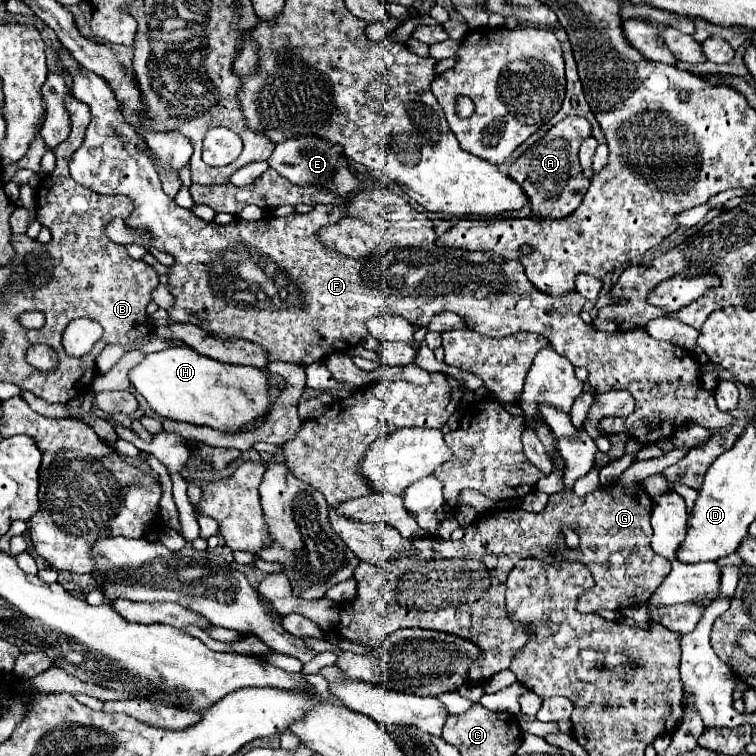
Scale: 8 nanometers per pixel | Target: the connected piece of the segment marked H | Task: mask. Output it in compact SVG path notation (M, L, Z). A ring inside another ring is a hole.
M173 345L149 353L143 363L129 373L129 379L159 417L191 425L207 425L223 433L237 433L249 425L257 425L271 403L267 373L263 369L221 363L199 355L187 345Z

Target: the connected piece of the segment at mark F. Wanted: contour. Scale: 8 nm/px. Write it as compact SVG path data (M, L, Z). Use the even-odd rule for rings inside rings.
M59 45L59 49L55 51L55 57L59 59L61 69L63 69L67 75L71 75L71 79L73 79L73 83L71 83L71 93L73 93L79 101L83 101L83 103L87 103L87 105L91 107L91 117L93 117L91 123L89 123L89 127L87 127L87 133L85 133L85 143L75 151L69 162L70 175L79 185L89 187L89 189L93 189L96 193L103 195L127 195L127 197L131 199L131 203L135 205L135 209L133 209L133 213L125 219L125 225L127 225L129 229L135 229L137 233L149 233L149 235L151 235L151 245L153 245L153 247L157 247L159 251L165 251L165 253L169 253L169 255L175 257L175 263L169 267L169 285L167 285L169 293L175 297L173 307L167 311L167 321L169 321L169 323L193 323L193 325L199 325L203 331L211 331L211 333L217 335L217 337L225 335L225 339L227 339L227 337L247 339L247 341L253 341L253 343L263 345L263 347L269 351L269 359L271 359L271 361L287 361L287 363L295 363L295 365L307 367L307 365L311 365L311 363L315 363L315 361L325 359L327 355L331 355L331 353L335 353L335 351L343 351L343 349L345 349L345 343L347 343L349 347L359 345L359 343L367 337L367 327L365 326L367 319L377 317L377 315L381 315L383 311L397 313L397 315L405 317L409 323L413 323L415 327L427 327L429 321L433 319L433 315L437 315L437 313L441 313L441 311L453 311L453 313L457 313L457 315L463 317L463 321L469 325L469 329L473 329L473 331L477 331L477 333L481 333L481 335L505 337L505 335L513 335L513 333L519 333L519 331L539 333L539 335L547 337L547 339L551 341L553 349L555 349L559 355L567 357L567 359L573 363L573 367L585 367L585 369L589 371L589 383L591 383L591 387L593 387L597 393L607 393L607 391L613 391L613 389L625 389L625 391L629 391L629 393L633 395L633 399L635 399L635 411L633 411L631 415L627 415L627 417L607 417L607 419L603 419L603 421L601 421L601 431L603 431L605 435L615 435L615 433L623 433L623 431L625 431L627 435L635 437L635 439L641 441L641 443L655 443L655 441L659 441L659 439L669 437L669 435L673 433L673 425L675 425L675 431L677 431L679 427L683 427L685 423L697 423L697 425L701 425L701 427L713 427L713 431L717 431L717 429L723 429L723 427L727 427L727 425L731 425L731 423L735 421L729 413L723 413L723 411L717 409L715 399L713 399L713 391L705 391L705 389L701 387L699 363L691 357L689 351L685 351L685 349L681 349L681 347L677 347L677 345L673 345L673 343L649 339L649 335L645 335L643 329L619 331L619 333L603 333L603 331L593 329L591 325L585 325L583 319L580 317L580 312L586 302L584 297L579 295L579 293L569 293L569 295L565 295L565 297L551 297L551 295L541 293L529 279L525 279L525 269L523 269L521 261L517 261L517 259L515 259L515 261L507 261L507 259L501 259L499 255L493 255L493 253L471 253L471 251L455 251L455 249L453 249L453 251L445 251L445 249L439 249L439 247L435 245L435 237L437 237L437 235L435 235L433 227L413 229L413 241L405 241L405 247L393 243L391 237L387 237L387 239L382 240L383 245L379 245L377 251L373 251L373 255L367 255L365 259L355 259L355 261L353 261L353 259L345 259L343 255L331 255L327 249L323 249L323 247L317 243L317 227L335 223L335 221L339 221L339 219L345 217L345 215L363 219L363 221L378 229L379 225L377 225L377 223L379 223L379 219L383 219L383 217L391 217L391 219L403 217L403 209L399 209L399 207L389 207L389 205L409 205L409 203L407 203L401 195L395 195L395 193L391 193L391 191L387 191L387 189L383 189L383 187L373 187L373 189L359 191L359 195L353 197L353 203L345 205L345 209L341 209L341 207L337 207L337 205L315 205L313 211L309 211L307 215L291 213L291 215L285 215L285 217L267 217L267 219L259 219L259 221L243 221L243 219L237 219L237 221L233 221L233 223L229 223L229 225L217 225L217 223L213 223L213 221L207 223L207 221L197 219L191 211L187 211L187 209L183 209L183 207L177 207L175 201L169 199L169 195L163 193L161 181L159 181L159 175L157 175L155 165L151 163L151 159L149 159L143 151L137 149L137 145L143 141L141 135L137 135L137 133L133 131L133 127L129 127L129 125L125 123L125 119L121 117L119 105L115 103L115 95L113 95L113 91L107 87L105 79L101 79L99 75L89 73L87 69L79 67L79 63L73 59L73 55L71 55L67 49L63 49L61 45Z

